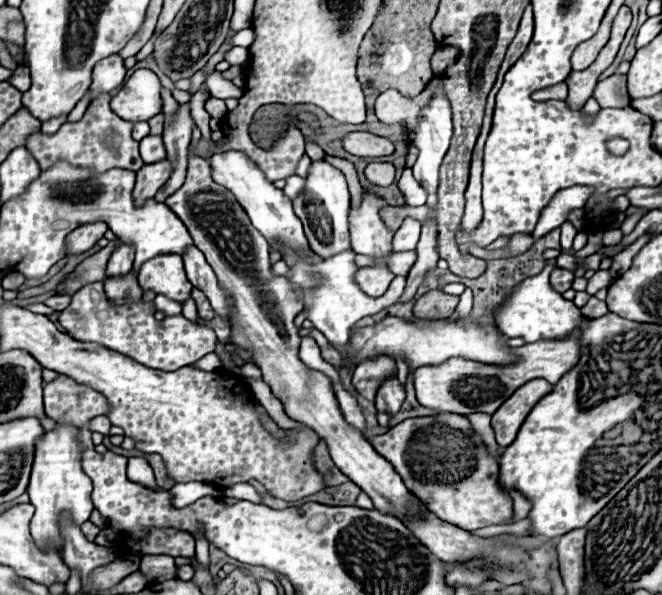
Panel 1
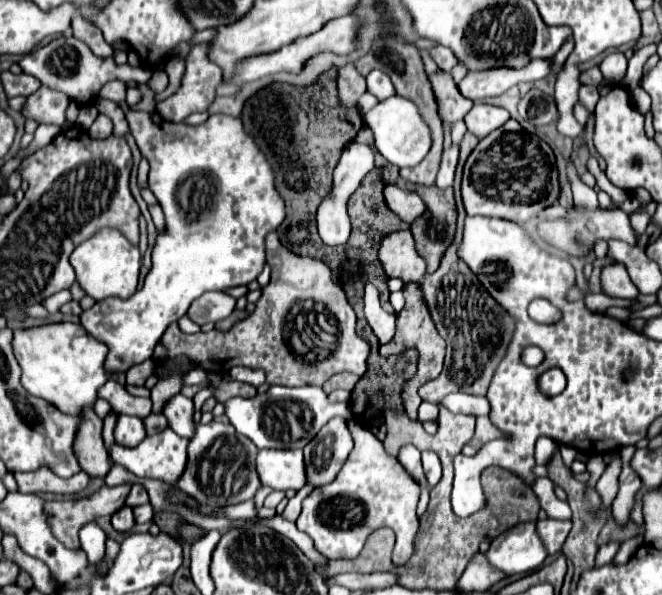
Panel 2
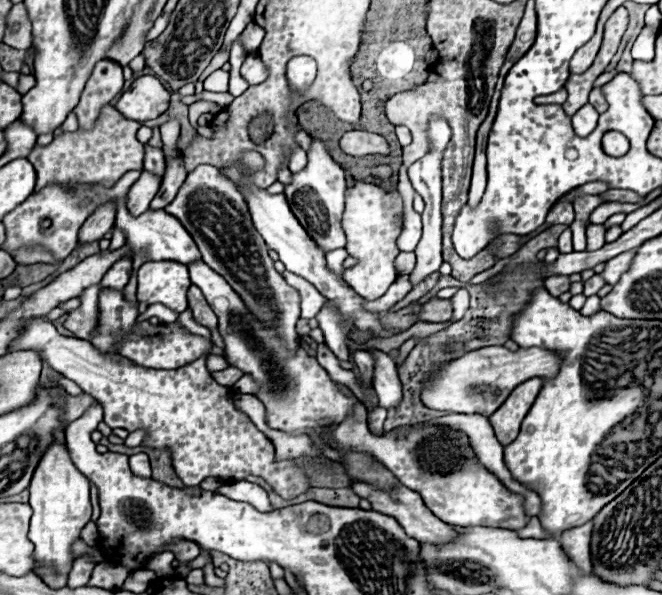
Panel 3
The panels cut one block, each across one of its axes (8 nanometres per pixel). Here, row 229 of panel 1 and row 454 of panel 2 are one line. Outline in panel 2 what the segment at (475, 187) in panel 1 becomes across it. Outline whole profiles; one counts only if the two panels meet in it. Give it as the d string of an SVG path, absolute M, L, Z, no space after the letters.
M478 416L476 418L476 434L474 438L462 448L462 454L466 456L474 456L478 452L478 448L484 446L484 442L490 442L490 440L496 440L500 438L502 432L496 430L496 426L490 422L488 416Z

